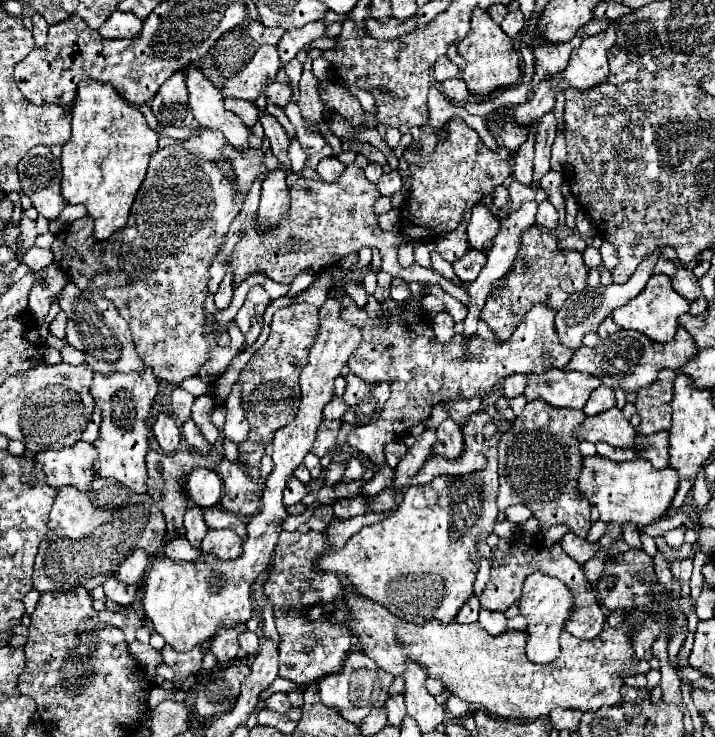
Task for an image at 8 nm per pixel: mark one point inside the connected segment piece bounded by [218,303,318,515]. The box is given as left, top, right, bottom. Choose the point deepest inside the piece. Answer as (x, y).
(271, 392)

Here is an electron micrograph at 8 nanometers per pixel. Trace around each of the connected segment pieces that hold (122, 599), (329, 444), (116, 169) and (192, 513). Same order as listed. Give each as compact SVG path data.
M112 577L106 583L103 583L102 587L107 599L122 606L131 605L132 601L136 599L138 590L137 585L120 583L120 581L112 579Z
M324 419L324 421L320 423L320 427L318 427L316 441L314 441L314 447L312 447L310 451L319 458L328 455L330 449L334 447L334 443L336 443L340 425L342 425L342 421L328 421L328 419Z
M86 79L78 87L76 103L72 107L72 137L62 147L62 197L70 205L84 205L94 219L94 239L104 241L114 231L124 229L128 223L130 207L146 177L148 159L158 151L158 133L146 125L144 115L132 105L124 103L108 83Z
M186 499L184 503L186 515L184 515L184 527L186 527L186 539L192 545L200 545L200 541L204 539L204 535L208 533L208 527L204 525L204 517L202 517L202 509L196 507L196 503L192 503L190 499Z

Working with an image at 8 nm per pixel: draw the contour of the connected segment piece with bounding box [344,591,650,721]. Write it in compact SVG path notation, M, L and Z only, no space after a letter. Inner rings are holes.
M346 591L344 603L348 609L348 629L358 639L360 651L372 657L380 669L400 675L406 671L406 661L416 661L426 669L428 677L440 679L448 693L504 719L532 721L550 715L554 707L596 711L600 705L616 705L620 701L622 677L648 673L650 669L648 661L636 659L632 651L630 625L626 621L614 629L604 629L590 641L562 635L560 655L554 663L534 665L524 655L524 631L490 635L478 623L440 625L430 621L414 625L356 591Z

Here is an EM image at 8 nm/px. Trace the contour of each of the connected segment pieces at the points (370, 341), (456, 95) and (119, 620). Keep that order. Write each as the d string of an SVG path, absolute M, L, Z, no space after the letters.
M345 294L341 316L362 332L362 343L350 357L349 370L360 379L374 383L390 381L392 385L392 397L388 399L380 417L372 423L356 427L348 437L350 447L366 453L372 463L380 467L374 479L364 483L356 495L374 497L386 487L386 483L394 477L394 471L386 465L384 445L400 439L414 425L426 421L436 403L460 397L470 399L476 393L486 397L500 379L506 379L512 373L544 373L550 369L564 369L574 351L564 351L564 347L560 347L554 329L554 315L556 311L552 311L546 303L538 303L526 313L520 327L516 327L514 335L504 343L488 343L478 335L476 339L464 343L462 335L454 335L448 345L442 345L436 341L430 327L430 317L426 313L412 315L412 311L402 309L398 315L384 315L374 321Z
M452 77L452 79L444 81L444 83L442 83L442 93L444 93L450 101L454 101L454 103L464 103L466 97L468 97L466 83L464 83L464 79L460 79L460 77Z
M128 607L128 613L112 613L112 611L104 609L104 611L100 611L98 615L100 615L100 621L102 621L102 623L108 623L108 625L114 625L114 627L122 629L128 643L136 641L134 633L136 633L138 627L142 627L142 621L140 621L140 617L134 613L132 607Z

